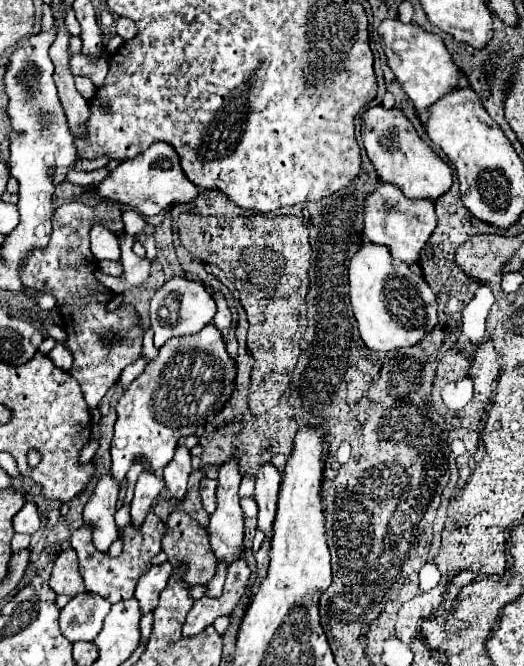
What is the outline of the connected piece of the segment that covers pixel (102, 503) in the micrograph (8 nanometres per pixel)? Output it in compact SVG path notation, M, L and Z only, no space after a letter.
M110 473L102 475L96 483L94 493L90 495L88 503L84 505L84 521L94 525L94 545L96 549L108 549L112 541L118 537L114 513L116 513L116 501L118 501L120 483L114 481Z

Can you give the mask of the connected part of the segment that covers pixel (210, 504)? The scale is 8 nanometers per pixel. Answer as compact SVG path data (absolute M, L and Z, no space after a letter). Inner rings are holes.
M204 477L200 481L200 495L202 495L204 509L208 513L214 513L216 511L216 485L218 485L218 481L212 481L208 477Z

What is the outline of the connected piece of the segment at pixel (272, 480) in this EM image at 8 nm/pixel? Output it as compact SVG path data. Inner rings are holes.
M264 463L258 469L256 475L256 491L254 499L258 503L258 527L266 533L266 537L272 537L272 523L276 515L276 499L278 499L278 489L280 489L282 475L272 463Z

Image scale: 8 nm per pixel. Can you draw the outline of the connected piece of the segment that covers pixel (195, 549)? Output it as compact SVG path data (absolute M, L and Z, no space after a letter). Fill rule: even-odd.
M174 511L168 521L166 521L166 533L162 537L162 551L168 555L168 561L176 567L178 561L186 561L188 563L188 573L184 575L184 581L188 581L190 585L202 585L208 583L214 573L216 573L216 555L212 553L210 541L208 541L208 531L198 525L198 521L194 521L192 517L188 517L188 513L184 511Z

